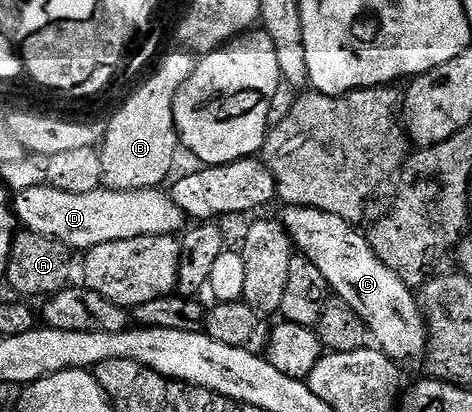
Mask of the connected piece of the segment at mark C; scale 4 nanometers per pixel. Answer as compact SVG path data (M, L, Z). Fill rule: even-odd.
M286 206L284 210L285 212L279 215L279 219L289 232L294 248L318 266L323 277L327 277L330 292L336 298L347 301L347 305L351 305L351 309L355 309L355 313L363 317L363 321L369 327L372 342L390 359L399 363L422 358L428 348L428 323L420 300L414 290L407 286L397 273L391 273L391 269L387 269L383 261L379 261L379 257L371 249L368 238L362 232L360 235L354 224L348 223L343 217L335 217L335 213L323 213L319 209L310 207Z

